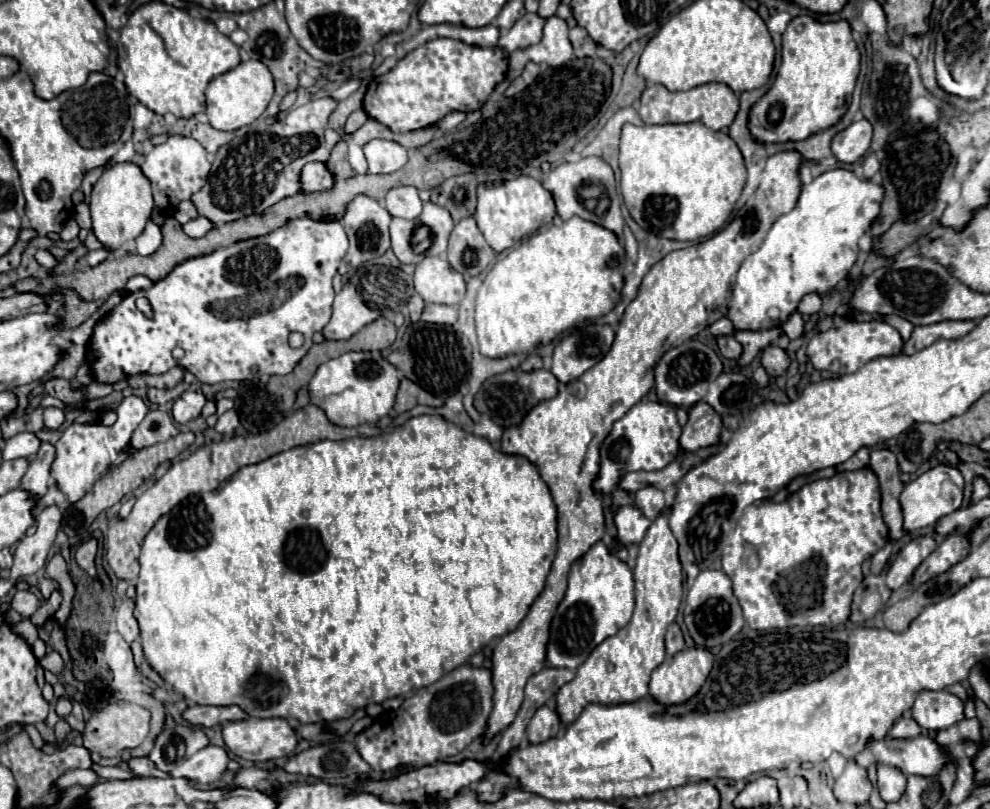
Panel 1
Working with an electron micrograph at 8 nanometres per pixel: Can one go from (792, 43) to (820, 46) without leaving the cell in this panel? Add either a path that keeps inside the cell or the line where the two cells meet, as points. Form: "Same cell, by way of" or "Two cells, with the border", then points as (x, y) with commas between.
Same cell, by way of (807, 49)

